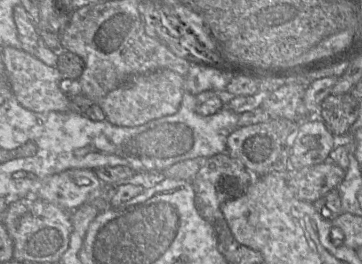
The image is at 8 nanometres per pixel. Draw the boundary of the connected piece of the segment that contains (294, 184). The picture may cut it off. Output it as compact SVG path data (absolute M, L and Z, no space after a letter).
M327 160L323 163L290 169L284 173L288 188L301 201L313 203L339 186L346 171Z

